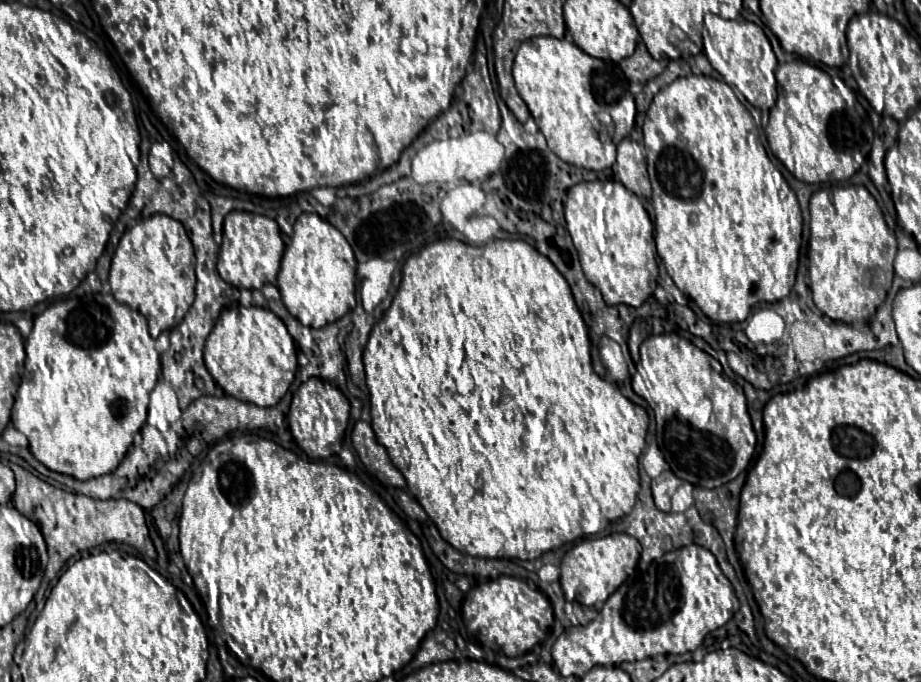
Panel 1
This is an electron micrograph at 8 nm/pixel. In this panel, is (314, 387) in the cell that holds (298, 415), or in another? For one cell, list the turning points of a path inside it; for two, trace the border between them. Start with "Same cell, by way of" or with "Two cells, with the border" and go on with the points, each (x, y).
Same cell, by way of (296, 414), (303, 404), (304, 391)

